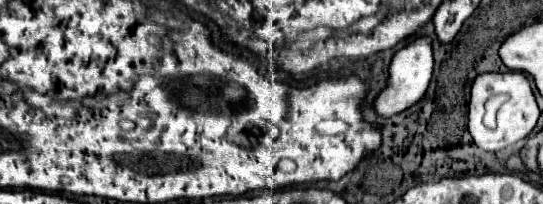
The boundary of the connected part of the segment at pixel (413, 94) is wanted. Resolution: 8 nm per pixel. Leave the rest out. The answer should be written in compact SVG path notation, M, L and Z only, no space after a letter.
M420 37L420 39L414 39L412 43L408 43L404 49L400 49L392 59L386 87L380 91L380 95L372 103L376 115L394 117L394 115L410 109L412 105L416 105L428 89L428 83L430 83L430 77L432 77L432 65L434 65L434 59L432 59L430 39Z

